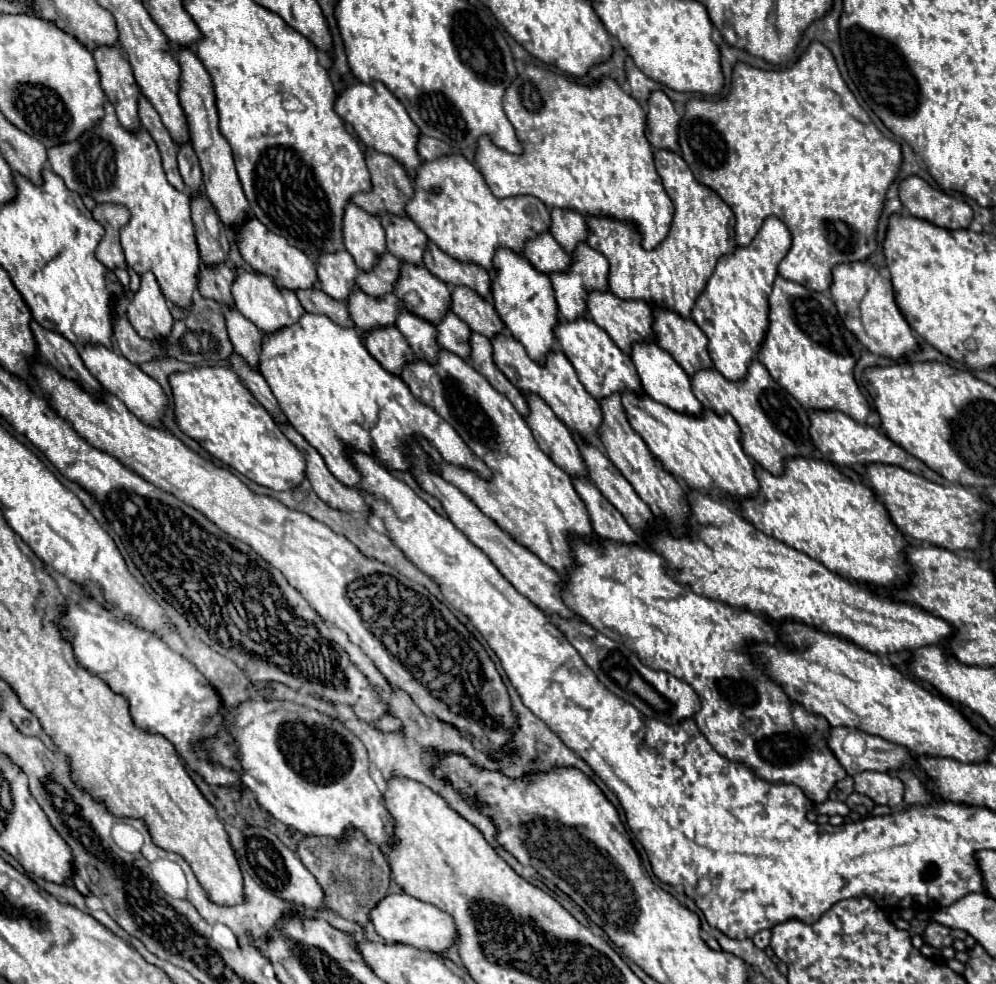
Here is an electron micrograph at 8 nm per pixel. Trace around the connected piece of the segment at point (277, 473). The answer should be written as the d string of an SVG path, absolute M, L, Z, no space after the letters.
M207 366L207 368L193 368L189 372L177 372L169 376L175 400L175 418L179 428L195 438L211 456L219 458L227 466L239 470L249 480L267 486L271 490L289 490L303 482L305 478L305 456L283 436L281 428L269 416L269 412L255 400L255 396L247 390L241 378L231 368L221 366Z

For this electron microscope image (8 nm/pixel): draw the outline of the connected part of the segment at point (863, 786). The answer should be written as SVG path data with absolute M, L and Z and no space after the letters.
M861 772L853 776L855 792L869 796L875 804L897 808L903 802L903 782L897 776L881 772Z

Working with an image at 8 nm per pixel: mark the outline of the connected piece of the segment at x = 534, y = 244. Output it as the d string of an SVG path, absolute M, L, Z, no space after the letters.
M547 232L543 236L535 236L535 240L529 240L523 256L527 262L531 262L531 266L535 270L539 270L547 276L567 272L567 268L571 264L571 256Z

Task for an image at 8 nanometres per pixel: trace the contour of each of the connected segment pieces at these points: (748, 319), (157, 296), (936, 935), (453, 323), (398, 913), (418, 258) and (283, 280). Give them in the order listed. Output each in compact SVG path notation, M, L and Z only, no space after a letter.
M767 218L755 240L733 254L723 256L717 262L707 288L697 298L693 308L695 324L709 338L709 352L715 368L731 382L739 382L747 376L749 364L757 358L759 348L769 328L769 294L777 278L777 266L791 248L791 234L787 226L777 218Z
M151 272L141 276L141 288L127 306L127 318L141 338L163 342L171 334L173 316Z
M931 922L931 924L925 928L925 932L923 932L925 944L929 944L929 946L933 946L933 948L945 948L945 946L951 946L951 942L953 942L955 938L965 940L965 938L967 938L967 932L943 928L941 924L935 924L935 922Z
M449 312L443 318L443 324L437 326L437 340L439 346L457 354L463 360L469 360L471 354L471 346L469 346L469 338L471 338L471 330L467 328L467 324L463 324L453 312Z
M387 894L371 912L371 922L379 936L385 938L385 942L399 942L409 944L419 950L429 950L435 954L447 952L451 946L457 944L457 928L453 918L439 910L433 904L415 900L413 896L403 894Z
M381 216L381 224L387 232L387 250L403 264L421 266L427 250L427 236L411 218Z
M255 216L251 220L247 220L247 224L243 224L243 228L233 228L233 232L235 232L235 242L239 246L243 260L255 272L273 278L277 288L311 290L311 288L319 286L315 262L311 258L307 258L303 252L299 252L297 248L291 248L287 244L287 240L283 240L283 236L275 236L271 230L267 230L259 220L255 220Z

